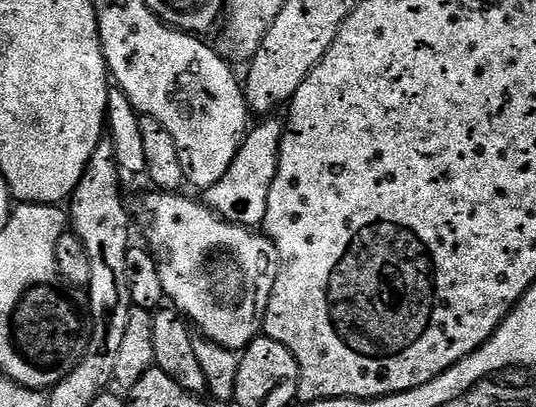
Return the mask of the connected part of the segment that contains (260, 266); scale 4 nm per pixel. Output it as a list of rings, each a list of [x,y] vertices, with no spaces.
[[[149,191],[149,194],[145,197],[145,209],[149,212],[149,242],[147,242],[147,245],[161,267],[159,271],[161,286],[166,298],[171,302],[172,308],[176,309],[200,336],[234,351],[244,350],[245,346],[253,342],[263,329],[265,312],[267,311],[269,300],[273,294],[273,288],[277,282],[277,271],[279,268],[277,249],[269,242],[264,232],[258,231],[256,228],[248,225],[236,225],[230,221],[225,221],[218,213],[213,212],[208,205],[202,203],[200,200],[197,200],[198,202],[192,201],[191,198],[185,196],[175,193]]]

